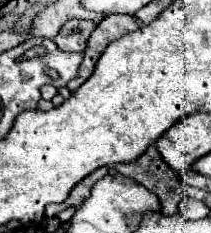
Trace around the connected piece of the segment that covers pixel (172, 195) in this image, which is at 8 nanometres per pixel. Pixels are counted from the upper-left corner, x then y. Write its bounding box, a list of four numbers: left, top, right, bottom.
[114,144,184,216]

